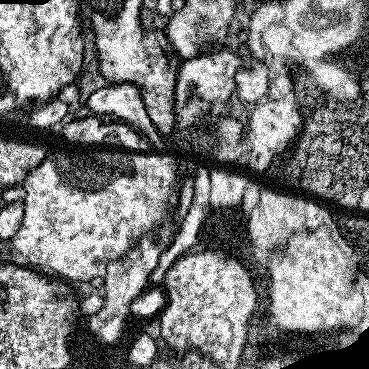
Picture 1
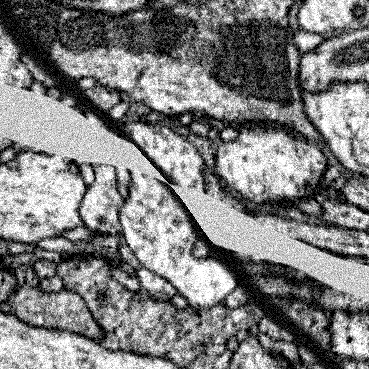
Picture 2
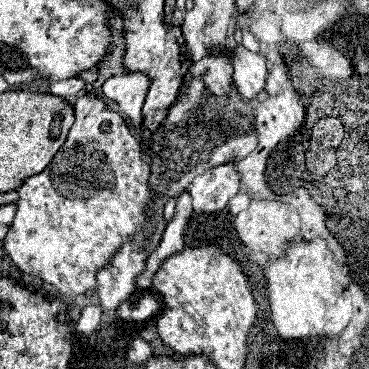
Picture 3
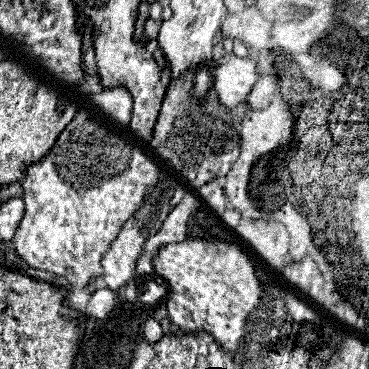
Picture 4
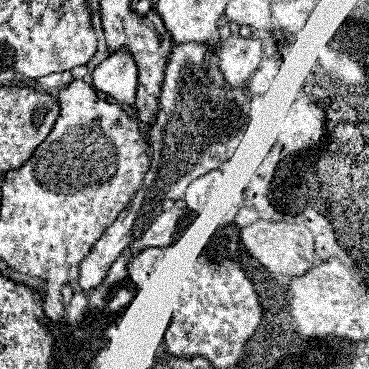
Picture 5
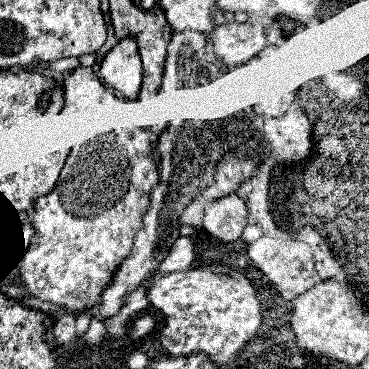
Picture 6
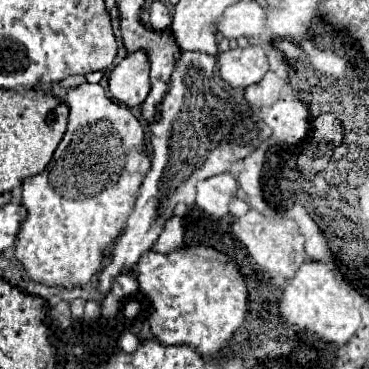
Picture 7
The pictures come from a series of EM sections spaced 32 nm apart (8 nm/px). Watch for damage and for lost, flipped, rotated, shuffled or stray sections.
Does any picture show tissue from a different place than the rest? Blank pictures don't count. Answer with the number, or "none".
2

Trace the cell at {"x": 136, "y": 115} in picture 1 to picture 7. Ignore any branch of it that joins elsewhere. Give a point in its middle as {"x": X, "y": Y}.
{"x": 130, "y": 80}

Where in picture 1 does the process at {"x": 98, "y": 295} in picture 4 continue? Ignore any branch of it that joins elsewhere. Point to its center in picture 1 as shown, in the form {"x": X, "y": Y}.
{"x": 89, "y": 306}

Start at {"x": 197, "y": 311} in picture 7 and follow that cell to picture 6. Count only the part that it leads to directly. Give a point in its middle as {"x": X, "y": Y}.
{"x": 213, "y": 311}

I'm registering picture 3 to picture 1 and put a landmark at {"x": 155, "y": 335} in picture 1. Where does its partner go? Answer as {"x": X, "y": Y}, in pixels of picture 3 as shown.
{"x": 151, "y": 339}

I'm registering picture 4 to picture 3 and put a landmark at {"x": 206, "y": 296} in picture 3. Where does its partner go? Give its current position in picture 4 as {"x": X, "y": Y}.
{"x": 209, "y": 282}

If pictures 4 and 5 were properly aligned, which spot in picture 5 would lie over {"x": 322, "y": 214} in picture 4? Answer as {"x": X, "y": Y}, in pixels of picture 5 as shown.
{"x": 349, "y": 216}

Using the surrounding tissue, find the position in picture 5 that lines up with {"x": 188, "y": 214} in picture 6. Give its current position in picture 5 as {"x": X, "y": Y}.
{"x": 172, "y": 191}

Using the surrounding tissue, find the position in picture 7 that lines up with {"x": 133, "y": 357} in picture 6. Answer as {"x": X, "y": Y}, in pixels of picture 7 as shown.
{"x": 126, "y": 339}

